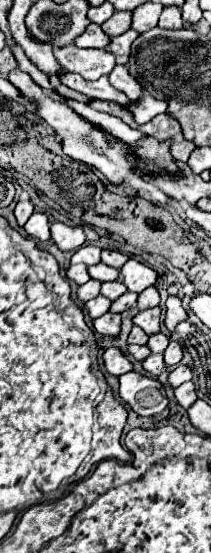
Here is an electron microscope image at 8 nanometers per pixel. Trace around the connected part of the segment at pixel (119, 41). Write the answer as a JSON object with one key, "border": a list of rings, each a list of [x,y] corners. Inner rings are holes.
{"border":[[[129,29],[125,31],[123,35],[119,37],[113,37],[111,43],[107,45],[107,49],[115,55],[115,57],[121,57],[121,55],[129,55],[131,53],[131,43],[139,37],[139,33],[135,29]]]}

